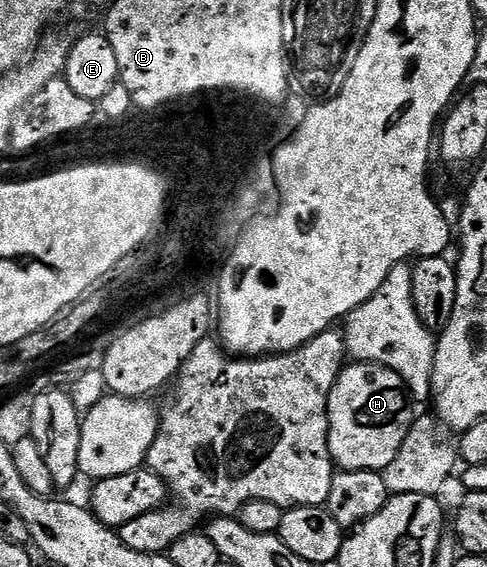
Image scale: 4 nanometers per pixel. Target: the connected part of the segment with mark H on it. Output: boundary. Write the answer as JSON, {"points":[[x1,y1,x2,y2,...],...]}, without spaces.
{"points":[[356,361,342,366,339,377,331,389,331,397,329,398,329,452,331,453,334,464,343,471,382,472,385,467,391,464,391,461,394,461,395,455,399,451,399,447,403,443,404,438,407,437,407,433,413,425,415,411,412,411,412,409,409,408,409,403,411,404,411,399,405,390,405,382,402,381,402,379,400,379,391,369,381,367,377,363,358,363]]}

